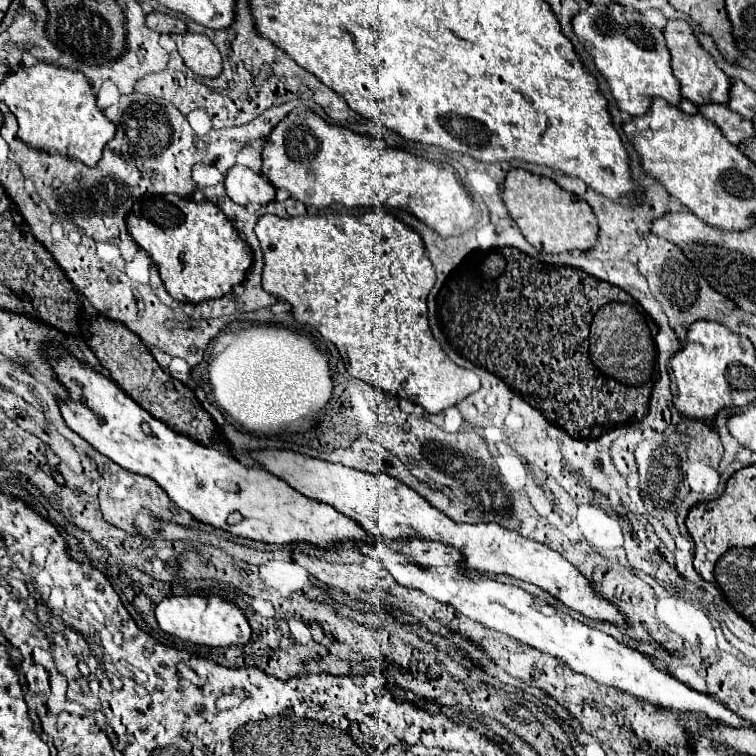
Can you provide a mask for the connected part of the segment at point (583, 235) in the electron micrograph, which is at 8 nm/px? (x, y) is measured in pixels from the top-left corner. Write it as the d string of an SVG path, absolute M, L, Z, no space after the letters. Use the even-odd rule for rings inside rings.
M511 170L505 178L503 202L525 240L541 254L567 254L575 250L589 252L593 244L597 244L599 224L589 204L573 192L559 188L551 178L543 178L527 170Z

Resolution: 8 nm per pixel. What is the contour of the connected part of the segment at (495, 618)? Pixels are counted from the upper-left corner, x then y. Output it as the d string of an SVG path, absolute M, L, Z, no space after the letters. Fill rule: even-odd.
M379 540L375 546L359 542L357 548L361 550L361 554L379 560L401 586L421 590L423 594L431 596L437 602L451 604L453 608L457 608L457 612L469 616L471 620L477 620L479 624L485 624L487 628L493 628L509 638L521 640L529 644L531 648L537 648L561 660L563 664L573 668L573 672L585 674L591 680L597 680L605 686L613 686L621 692L629 692L631 696L639 700L647 700L649 704L659 708L675 708L675 712L701 714L729 728L753 728L751 722L747 722L745 718L729 710L725 704L685 686L683 682L673 678L669 672L657 668L641 652L625 644L619 644L609 634L589 628L587 624L581 624L579 620L571 618L567 612L553 608L539 598L529 596L525 590L511 584L495 582L487 576L481 576L477 582L469 580L463 574L463 568L459 568L461 554L453 550L451 546L445 546L439 542L427 542L427 540L411 540L411 542ZM419 564L425 570L419 570Z

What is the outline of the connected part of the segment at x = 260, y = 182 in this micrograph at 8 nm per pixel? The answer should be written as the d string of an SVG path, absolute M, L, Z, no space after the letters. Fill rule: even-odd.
M235 164L233 168L229 168L225 176L225 190L227 196L239 206L269 204L275 200L273 184L265 176L253 172L247 166Z

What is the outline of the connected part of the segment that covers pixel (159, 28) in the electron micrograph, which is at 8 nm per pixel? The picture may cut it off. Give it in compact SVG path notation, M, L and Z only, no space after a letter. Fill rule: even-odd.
M151 12L147 16L147 26L155 32L161 32L161 34L185 34L187 32L187 26L183 20L161 14L161 12Z

